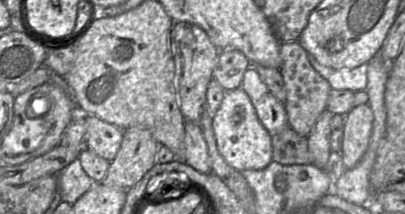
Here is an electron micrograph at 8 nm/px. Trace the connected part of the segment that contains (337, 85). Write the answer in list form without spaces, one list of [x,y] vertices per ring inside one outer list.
[[[308,53],[312,67],[328,81],[333,90],[351,90],[358,92],[367,86],[367,64],[355,68],[333,69],[320,64],[316,58]]]

